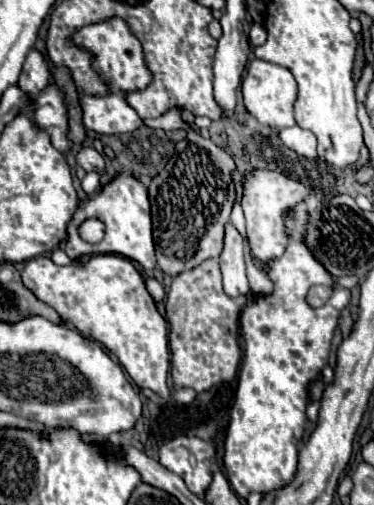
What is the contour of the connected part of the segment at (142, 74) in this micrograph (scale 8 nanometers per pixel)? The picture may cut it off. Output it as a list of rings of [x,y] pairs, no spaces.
[[[109,17],[99,23],[85,25],[71,35],[71,41],[89,51],[93,55],[93,69],[107,85],[107,95],[89,95],[79,93],[79,105],[83,109],[83,125],[101,135],[115,135],[115,133],[131,133],[143,125],[143,119],[137,111],[127,103],[127,95],[133,91],[143,91],[151,81],[153,73],[147,67],[143,47],[139,39],[133,35],[129,25],[121,17]]]

